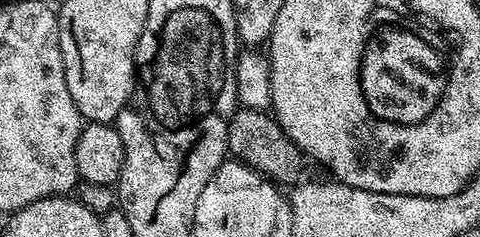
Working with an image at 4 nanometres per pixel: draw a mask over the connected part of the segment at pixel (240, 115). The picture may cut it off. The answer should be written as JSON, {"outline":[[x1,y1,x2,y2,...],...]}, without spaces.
{"outline":[[236,109,235,115,227,119,227,148,232,159,242,162,280,187,294,188,304,181,303,150,297,148,289,136,285,136,279,123,266,110]]}

